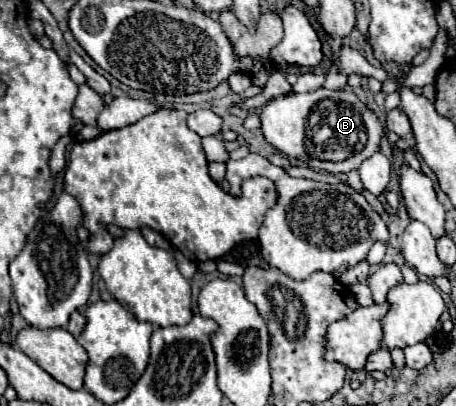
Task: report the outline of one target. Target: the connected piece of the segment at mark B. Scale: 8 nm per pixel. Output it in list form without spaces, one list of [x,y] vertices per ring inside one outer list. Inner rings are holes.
[[[324,87],[310,93],[272,99],[262,107],[260,119],[262,135],[276,151],[332,175],[358,169],[364,159],[378,151],[380,137],[384,135],[378,117],[352,91],[330,91]],[[312,119],[322,119],[322,127]],[[340,147],[348,151],[346,159],[336,155]]]

